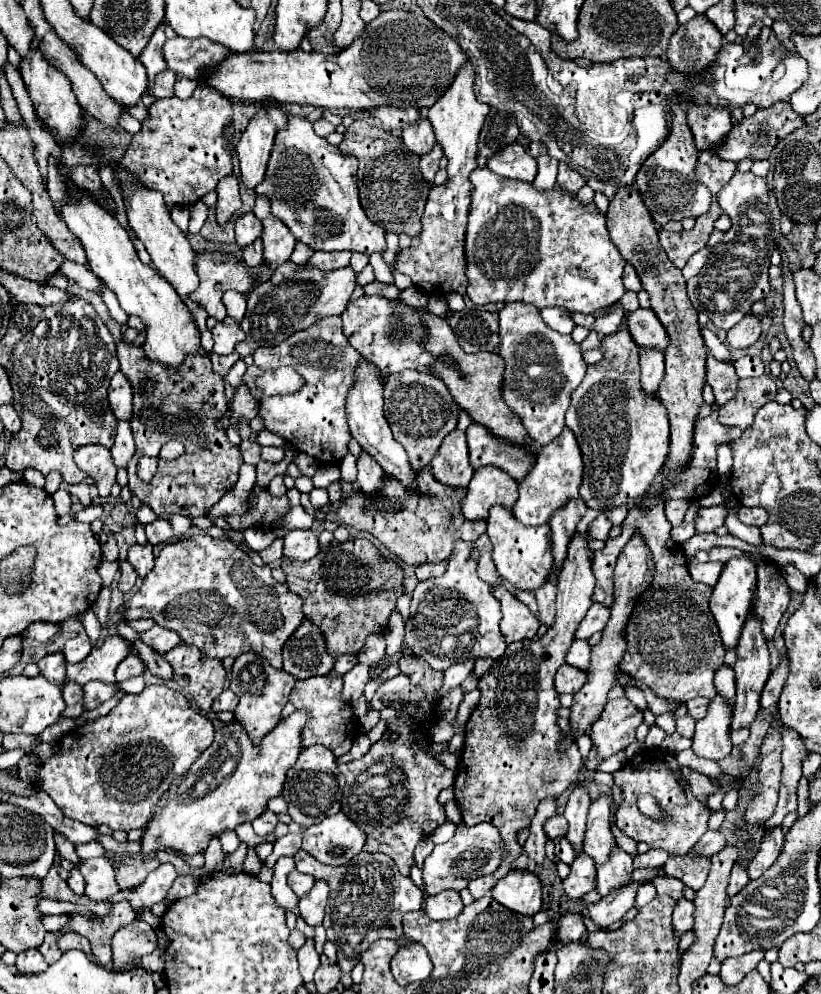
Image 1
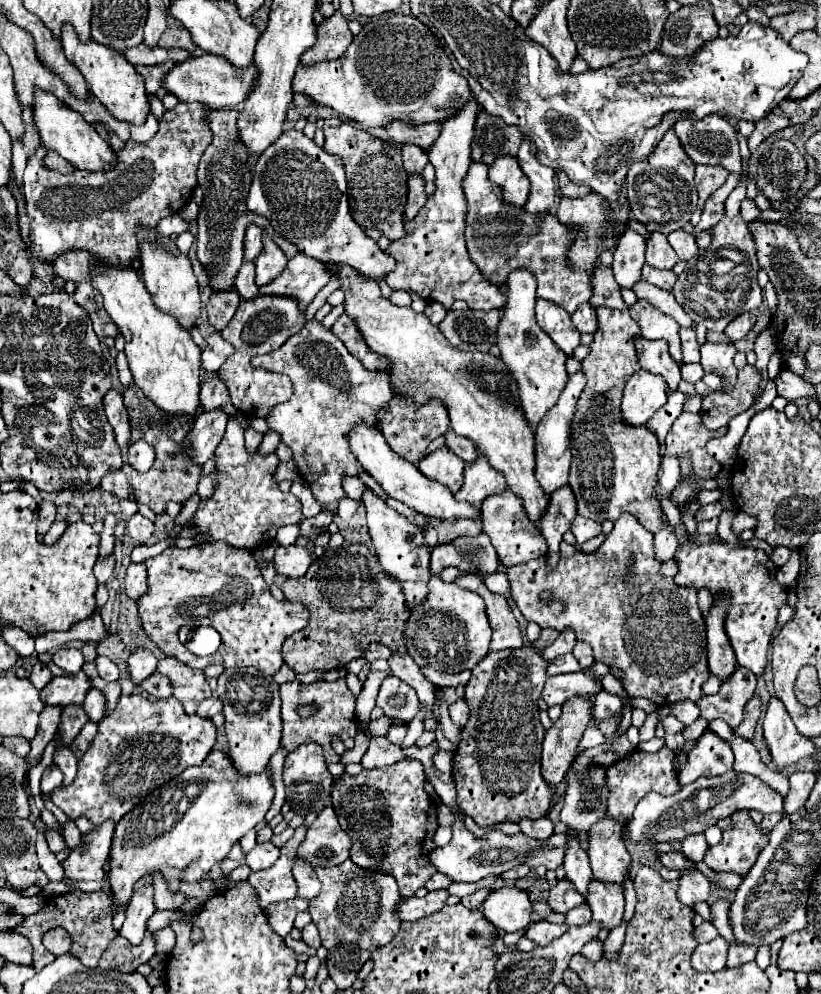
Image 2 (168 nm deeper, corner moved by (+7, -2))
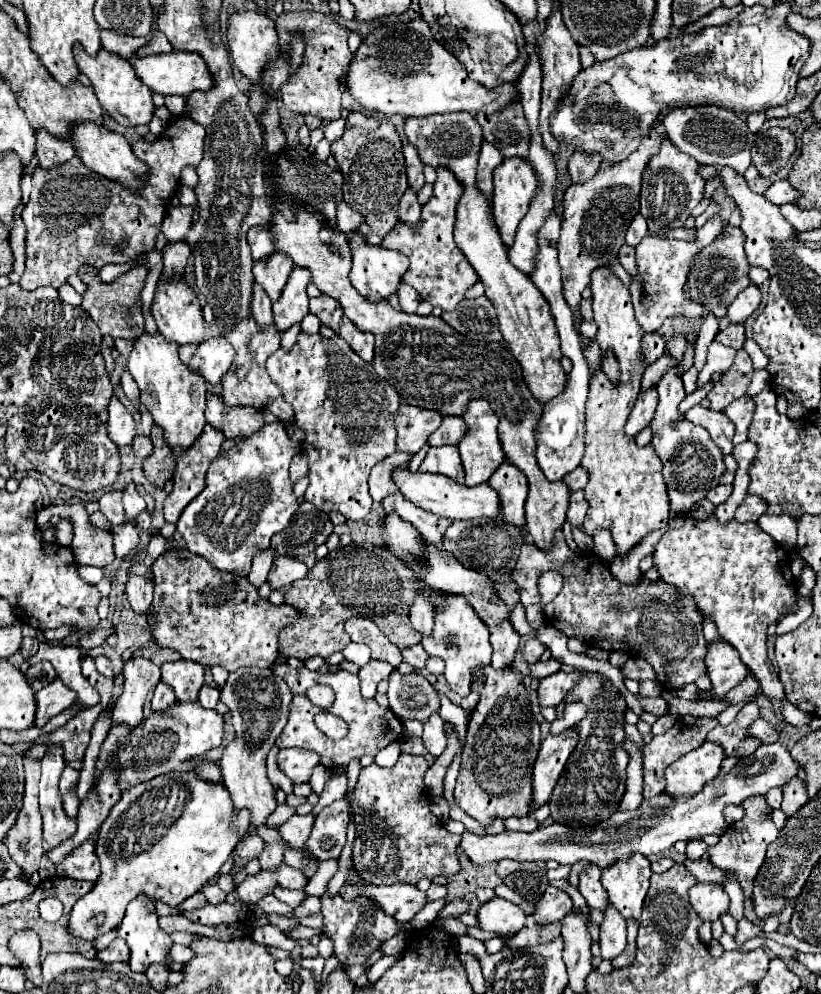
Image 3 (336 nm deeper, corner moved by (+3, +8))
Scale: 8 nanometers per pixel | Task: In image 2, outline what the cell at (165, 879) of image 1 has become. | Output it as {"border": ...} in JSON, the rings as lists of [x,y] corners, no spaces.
{"border":[[[152,886],[136,890],[128,904],[126,920],[118,934],[124,936],[132,946],[138,946],[142,942],[144,934],[148,932],[146,922],[150,920],[150,916],[154,912],[156,912],[156,906],[154,906],[154,898],[152,898]]]}

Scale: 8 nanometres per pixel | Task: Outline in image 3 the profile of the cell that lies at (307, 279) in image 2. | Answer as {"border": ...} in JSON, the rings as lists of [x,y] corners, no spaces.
{"border":[[[294,266],[280,298],[272,302],[274,310],[274,322],[280,330],[288,330],[292,324],[302,322],[302,318],[308,314],[308,294],[306,288],[312,282],[312,272],[306,268]]]}

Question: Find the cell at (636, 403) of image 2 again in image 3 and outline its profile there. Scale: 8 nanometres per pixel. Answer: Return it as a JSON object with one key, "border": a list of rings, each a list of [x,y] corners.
{"border":[[[656,386],[638,394],[638,398],[630,410],[630,416],[626,420],[626,426],[624,426],[628,436],[636,436],[642,428],[646,428],[650,424],[650,420],[654,418],[654,412],[656,412],[656,404],[658,404]]]}

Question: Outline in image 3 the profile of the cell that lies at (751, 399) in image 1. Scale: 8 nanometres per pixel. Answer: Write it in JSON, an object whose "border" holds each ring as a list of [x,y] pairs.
{"border":[[[738,350],[730,372],[724,374],[722,380],[716,382],[714,388],[708,394],[710,410],[724,412],[730,402],[734,402],[736,398],[744,396],[748,386],[750,386],[752,372],[754,372],[754,368],[752,368],[752,360],[750,360],[748,352],[746,350]]]}

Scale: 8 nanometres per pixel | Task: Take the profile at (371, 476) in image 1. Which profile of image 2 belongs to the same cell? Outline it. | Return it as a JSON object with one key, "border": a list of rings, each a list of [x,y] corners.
{"border":[[[368,490],[364,494],[362,502],[366,504],[368,532],[370,532],[376,556],[378,556],[382,568],[388,570],[388,574],[392,574],[392,578],[396,578],[400,582],[404,598],[406,598],[406,608],[410,612],[414,612],[416,608],[420,608],[424,604],[424,600],[428,596],[426,584],[432,576],[432,572],[430,572],[430,550],[424,542],[424,534],[418,526],[408,522],[404,516],[400,516],[390,506],[386,506],[384,500],[380,500],[372,490]]]}

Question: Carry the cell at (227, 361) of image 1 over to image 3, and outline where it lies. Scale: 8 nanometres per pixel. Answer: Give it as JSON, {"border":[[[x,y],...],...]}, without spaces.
{"border":[[[208,392],[206,400],[208,400],[206,406],[208,424],[220,428],[226,438],[236,438],[236,436],[244,438],[264,426],[262,412],[256,408],[248,408],[248,406],[232,408],[222,400],[222,394],[216,392]]]}

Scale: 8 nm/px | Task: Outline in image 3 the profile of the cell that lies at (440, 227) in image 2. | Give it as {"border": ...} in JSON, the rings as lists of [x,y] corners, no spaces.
{"border":[[[440,166],[436,172],[438,178],[434,182],[434,194],[422,206],[422,218],[412,226],[398,222],[398,226],[382,240],[382,246],[408,256],[410,268],[402,276],[402,282],[410,284],[422,300],[428,300],[432,306],[440,306],[442,310],[454,310],[464,298],[464,292],[478,282],[478,274],[454,242],[456,206],[464,194],[464,186],[448,168]]]}

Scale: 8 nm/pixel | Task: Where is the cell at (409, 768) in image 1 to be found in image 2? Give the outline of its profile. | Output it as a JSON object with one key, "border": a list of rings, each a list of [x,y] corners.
{"border":[[[404,758],[392,766],[378,770],[362,770],[358,776],[344,774],[332,790],[332,806],[340,820],[344,832],[352,838],[350,860],[356,866],[368,870],[380,870],[380,874],[392,874],[398,882],[398,890],[402,898],[414,896],[418,888],[422,888],[434,874],[432,866],[428,866],[428,854],[436,850],[434,832],[438,828],[436,820],[436,804],[430,802],[430,796],[424,790],[424,766],[418,760]]]}

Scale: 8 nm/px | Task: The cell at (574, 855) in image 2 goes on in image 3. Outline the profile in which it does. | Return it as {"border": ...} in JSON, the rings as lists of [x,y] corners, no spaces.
{"border":[[[588,864],[586,868],[582,868],[580,872],[580,880],[578,880],[578,890],[580,894],[586,898],[590,908],[604,908],[604,904],[608,902],[608,894],[600,882],[600,868],[596,864]]]}

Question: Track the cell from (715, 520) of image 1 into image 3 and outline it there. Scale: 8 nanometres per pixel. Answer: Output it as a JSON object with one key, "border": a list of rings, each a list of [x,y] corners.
{"border":[[[718,484],[716,488],[712,488],[710,492],[708,492],[708,500],[712,502],[712,504],[722,504],[724,500],[728,500],[728,496],[732,494],[732,484],[726,484],[726,486],[722,486],[722,484]]]}

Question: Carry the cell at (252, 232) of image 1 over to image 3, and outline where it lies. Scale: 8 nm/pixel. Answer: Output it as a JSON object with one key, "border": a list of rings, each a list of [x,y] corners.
{"border":[[[252,226],[246,236],[248,236],[248,244],[252,248],[254,260],[264,260],[266,256],[270,256],[276,250],[274,240],[272,240],[272,232],[264,226]]]}

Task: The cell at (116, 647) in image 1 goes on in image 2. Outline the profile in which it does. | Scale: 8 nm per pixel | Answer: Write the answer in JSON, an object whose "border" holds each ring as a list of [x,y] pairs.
{"border":[[[80,670],[76,676],[68,678],[52,678],[44,690],[40,690],[40,698],[48,706],[82,706],[86,692],[90,690],[90,682]]]}

